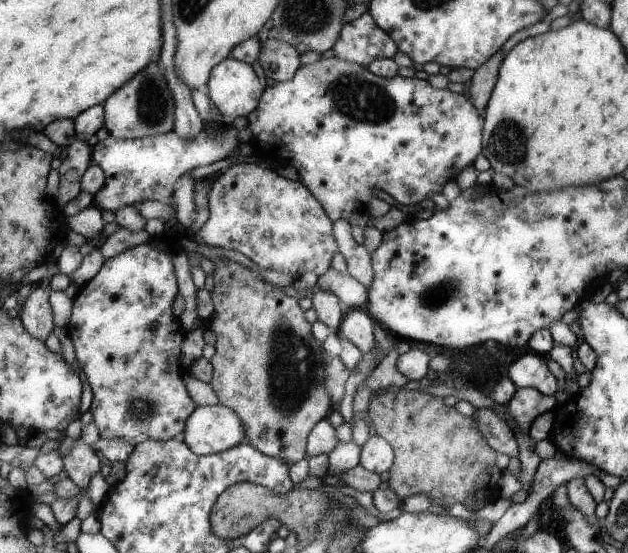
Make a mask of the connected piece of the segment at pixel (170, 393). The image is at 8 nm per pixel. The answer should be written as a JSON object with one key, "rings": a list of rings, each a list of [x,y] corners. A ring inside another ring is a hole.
{"rings":[[[150,243],[127,249],[106,259],[100,271],[86,284],[78,287],[72,299],[70,323],[65,329],[72,339],[76,358],[93,390],[89,410],[103,439],[126,439],[126,442],[134,446],[148,439],[167,441],[183,432],[188,418],[197,409],[188,394],[179,361],[184,333],[172,332],[172,302],[179,294],[172,253],[172,249],[166,253],[153,250]],[[134,401],[144,401],[147,404],[149,412],[144,417],[133,412]]]}

